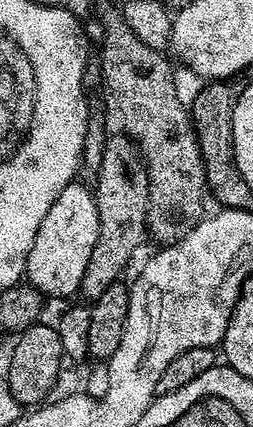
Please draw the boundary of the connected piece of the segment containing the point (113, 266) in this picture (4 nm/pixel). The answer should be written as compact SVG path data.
M125 133L110 135L105 142L102 164L96 170L98 187L93 188L94 200L98 206L100 229L92 257L88 257L88 269L80 288L81 298L93 301L108 289L108 285L119 282L122 270L138 251L138 246L148 239L146 218L150 208L150 178L146 172L146 161L138 144Z

